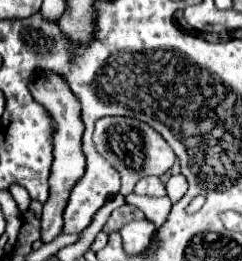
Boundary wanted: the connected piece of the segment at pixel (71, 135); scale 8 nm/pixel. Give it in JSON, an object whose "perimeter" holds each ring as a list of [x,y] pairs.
{"perimeter":[[[44,73],[36,75],[36,79],[30,83],[30,91],[34,93],[34,99],[46,107],[46,111],[52,115],[56,123],[54,131],[54,163],[52,163],[52,173],[50,173],[50,201],[46,201],[44,211],[42,211],[42,231],[40,231],[40,241],[50,243],[60,235],[62,229],[62,209],[66,207],[66,197],[70,195],[70,189],[74,183],[82,177],[84,173],[84,155],[82,155],[82,133],[84,125],[80,119],[80,105],[66,81],[54,73]]]}

